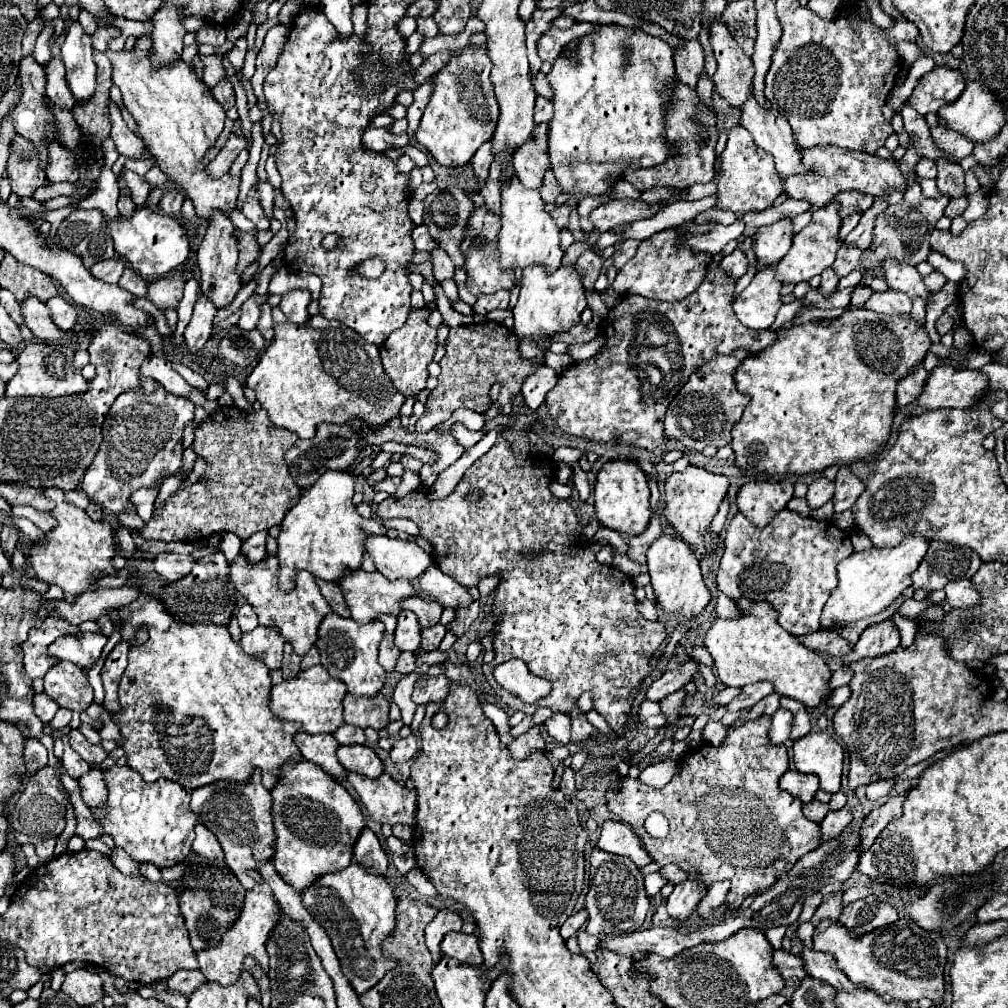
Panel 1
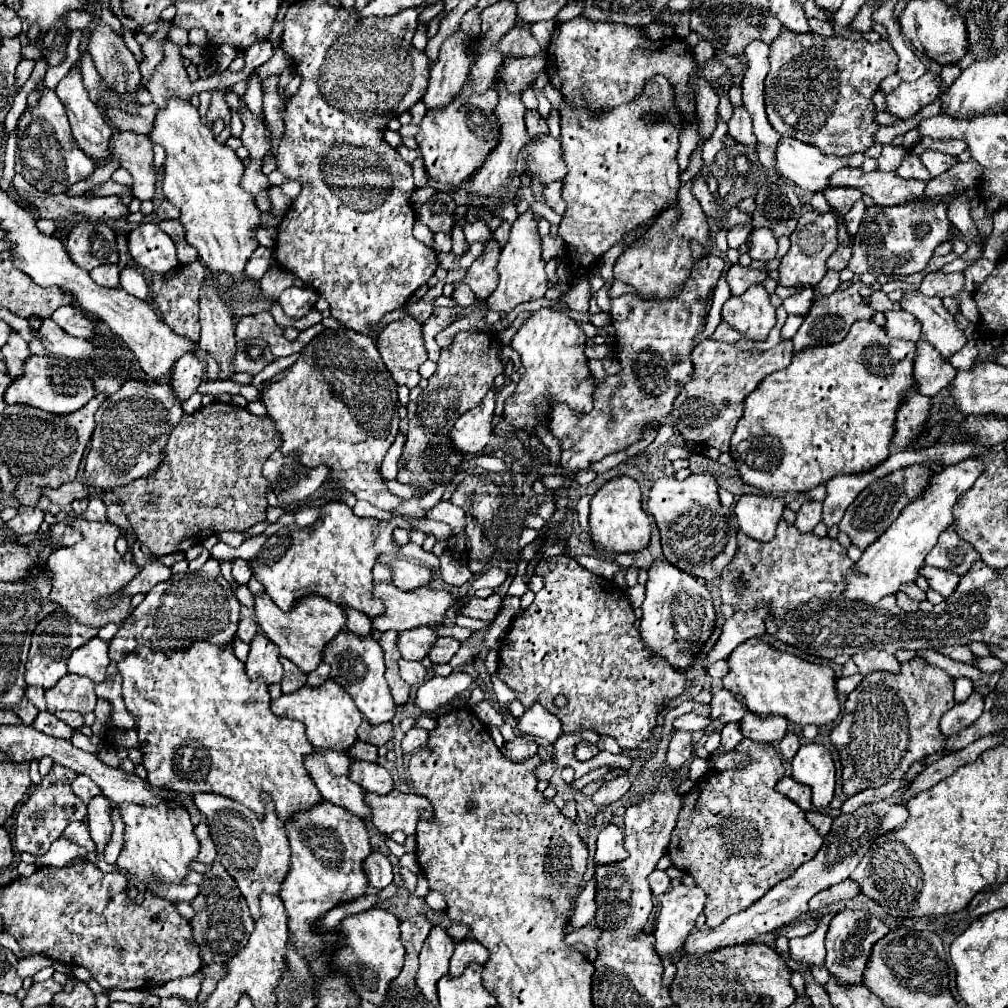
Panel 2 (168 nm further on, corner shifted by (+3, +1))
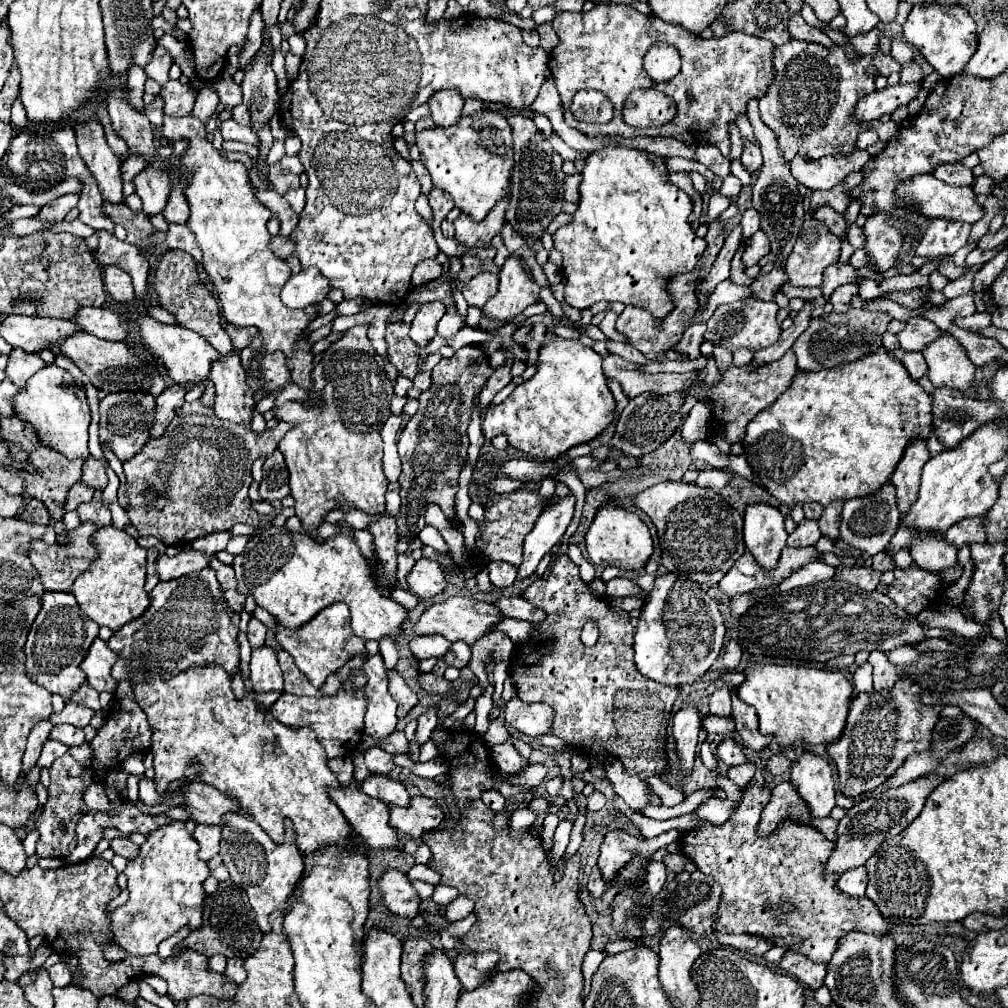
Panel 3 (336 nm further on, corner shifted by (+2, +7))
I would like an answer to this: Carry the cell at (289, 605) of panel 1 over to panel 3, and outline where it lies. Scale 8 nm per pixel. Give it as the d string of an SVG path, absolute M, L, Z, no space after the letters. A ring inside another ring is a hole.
M335 602L327 608L323 608L315 618L311 618L307 624L303 624L303 628L297 628L297 630L285 628L279 622L275 622L275 624L277 624L275 638L277 638L279 646L293 656L297 668L311 680L311 684L315 688L319 688L329 674L333 674L337 668L341 668L345 664L345 660L351 658L351 654L367 654L365 642L359 636L355 636L355 632L351 630L349 608L343 602Z

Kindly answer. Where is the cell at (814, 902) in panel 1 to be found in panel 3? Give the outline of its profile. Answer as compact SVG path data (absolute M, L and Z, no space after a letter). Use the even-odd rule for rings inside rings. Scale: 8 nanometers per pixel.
M865 866L853 868L851 872L845 872L843 876L839 876L837 888L849 896L865 896L865 888L867 888Z

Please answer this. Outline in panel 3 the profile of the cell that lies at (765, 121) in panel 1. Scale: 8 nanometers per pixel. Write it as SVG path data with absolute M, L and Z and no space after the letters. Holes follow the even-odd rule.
M867 150L823 156L819 160L803 158L801 154L797 154L791 160L791 174L797 178L799 184L807 186L809 190L827 190L839 184L839 180L843 180L851 172L861 170L867 162L869 162Z

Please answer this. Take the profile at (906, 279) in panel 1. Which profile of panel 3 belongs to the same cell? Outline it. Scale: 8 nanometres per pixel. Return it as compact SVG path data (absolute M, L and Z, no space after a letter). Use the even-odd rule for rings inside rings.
M941 330L939 338L923 350L929 366L929 380L937 388L965 390L973 384L975 364L969 360L963 344L949 332Z

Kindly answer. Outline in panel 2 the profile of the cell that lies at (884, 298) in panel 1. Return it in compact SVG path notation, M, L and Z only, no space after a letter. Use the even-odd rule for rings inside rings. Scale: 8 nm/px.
M906 310L886 312L886 334L890 334L890 338L918 342L920 326L918 326L918 320Z

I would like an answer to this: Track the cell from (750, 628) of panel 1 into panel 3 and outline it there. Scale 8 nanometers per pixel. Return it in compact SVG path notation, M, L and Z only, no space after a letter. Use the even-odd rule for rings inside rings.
M751 664L743 670L743 684L737 686L737 696L753 706L759 716L763 734L773 734L781 746L803 740L809 746L837 740L847 720L847 700L853 696L853 686L843 672L825 668L779 666L779 664Z

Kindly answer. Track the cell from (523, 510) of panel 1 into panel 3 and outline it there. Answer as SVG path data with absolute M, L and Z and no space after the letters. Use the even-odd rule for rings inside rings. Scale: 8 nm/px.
M557 554L549 576L535 580L523 596L545 612L545 620L533 624L533 636L517 644L509 662L509 676L515 682L519 698L523 702L551 704L555 710L551 734L585 750L583 754L587 758L599 756L607 760L615 756L629 774L641 780L657 774L659 760L665 760L663 748L651 748L647 756L639 756L631 748L631 742L639 738L665 738L679 688L649 680L635 668L631 652L633 624L629 624L629 614L615 610L605 596L595 596L589 584L579 578L579 568L567 554ZM589 620L599 626L599 642L593 648L585 648L579 640L583 622Z

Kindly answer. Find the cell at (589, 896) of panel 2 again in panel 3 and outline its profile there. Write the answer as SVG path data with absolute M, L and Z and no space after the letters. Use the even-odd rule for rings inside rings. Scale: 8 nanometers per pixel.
M593 866L591 874L589 874L587 890L591 892L591 896L593 896L593 898L601 898L601 896L603 896L603 892L605 892L605 888L607 888L607 884L605 884L605 880L603 880L603 876L601 876L601 870L599 870L597 866Z

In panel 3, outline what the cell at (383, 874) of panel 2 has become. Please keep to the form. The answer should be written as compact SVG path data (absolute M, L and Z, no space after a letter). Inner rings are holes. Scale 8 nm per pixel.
M387 868L379 878L381 902L399 916L413 918L419 908L419 896L413 890L411 882L397 868Z

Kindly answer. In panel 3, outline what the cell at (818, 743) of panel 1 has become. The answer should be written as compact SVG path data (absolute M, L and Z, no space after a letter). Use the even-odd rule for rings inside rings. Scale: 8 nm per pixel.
M805 750L791 766L791 782L809 804L813 816L829 816L835 808L835 780L825 756Z

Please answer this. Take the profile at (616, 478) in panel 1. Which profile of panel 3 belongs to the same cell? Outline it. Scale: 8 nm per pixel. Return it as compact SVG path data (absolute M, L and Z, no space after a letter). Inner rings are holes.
M613 500L603 502L601 508L597 510L593 524L589 526L589 532L585 536L585 546L589 560L595 566L617 566L627 570L643 568L649 556L653 554L653 540L647 524L635 512L617 506Z

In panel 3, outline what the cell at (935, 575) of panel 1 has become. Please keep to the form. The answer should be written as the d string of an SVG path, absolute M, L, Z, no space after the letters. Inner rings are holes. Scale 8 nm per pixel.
M981 516L963 518L957 524L953 524L945 532L945 542L957 546L957 550L961 550L963 546L971 546L971 544L983 544L985 542L985 532L983 532Z

